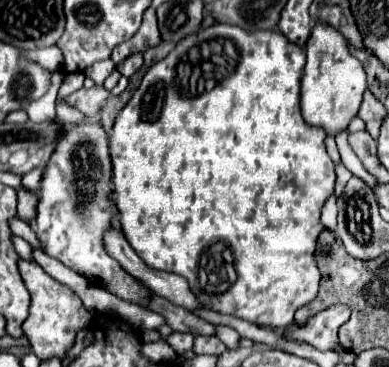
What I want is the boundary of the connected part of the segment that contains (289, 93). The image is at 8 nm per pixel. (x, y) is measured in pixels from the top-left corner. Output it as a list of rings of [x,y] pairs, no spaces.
[[[220,23],[220,25],[212,25],[204,31],[198,31],[196,35],[190,35],[186,39],[182,39],[174,51],[170,51],[166,55],[166,59],[158,61],[156,65],[152,65],[140,87],[134,91],[132,99],[126,103],[126,107],[118,113],[116,117],[116,123],[114,123],[114,129],[110,133],[110,155],[112,155],[112,167],[114,167],[114,191],[116,191],[116,205],[120,209],[120,223],[122,223],[122,231],[128,239],[128,243],[132,245],[132,249],[138,253],[140,259],[146,261],[148,267],[152,269],[160,269],[160,271],[172,271],[172,273],[178,273],[182,277],[188,279],[190,283],[190,289],[194,291],[194,295],[200,299],[200,303],[208,305],[212,311],[218,311],[222,315],[234,315],[234,317],[240,317],[240,319],[246,319],[254,325],[266,325],[266,327],[286,327],[294,321],[294,313],[296,309],[308,305],[316,293],[318,293],[318,281],[320,281],[320,271],[316,269],[316,263],[314,263],[314,249],[316,249],[316,237],[320,233],[320,209],[324,205],[324,201],[328,199],[328,195],[334,191],[334,181],[336,181],[336,175],[334,175],[334,163],[332,159],[328,157],[326,153],[326,145],[324,145],[324,139],[326,139],[326,133],[324,129],[320,127],[314,127],[314,125],[308,125],[300,113],[300,69],[304,69],[304,47],[302,45],[296,45],[292,41],[288,41],[280,31],[256,31],[256,33],[248,33],[246,29],[238,29],[238,25],[228,25],[228,23]]]

